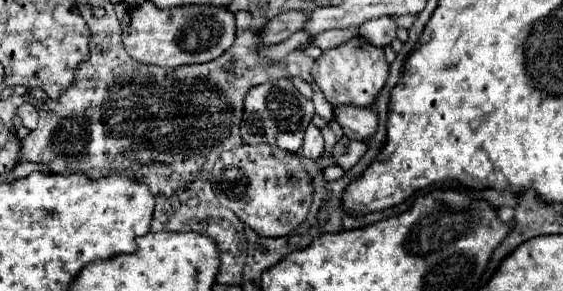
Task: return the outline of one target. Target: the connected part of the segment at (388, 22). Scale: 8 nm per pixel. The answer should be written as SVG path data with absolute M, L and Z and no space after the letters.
M379 17L379 19L367 21L367 23L363 23L359 27L359 33L369 43L375 43L377 47L389 45L395 39L395 31L397 31L397 25L395 25L395 21L391 17Z

